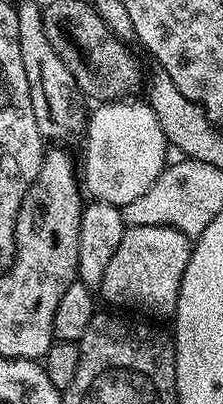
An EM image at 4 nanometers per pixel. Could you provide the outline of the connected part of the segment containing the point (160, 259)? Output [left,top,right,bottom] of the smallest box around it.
[98,226,193,320]

